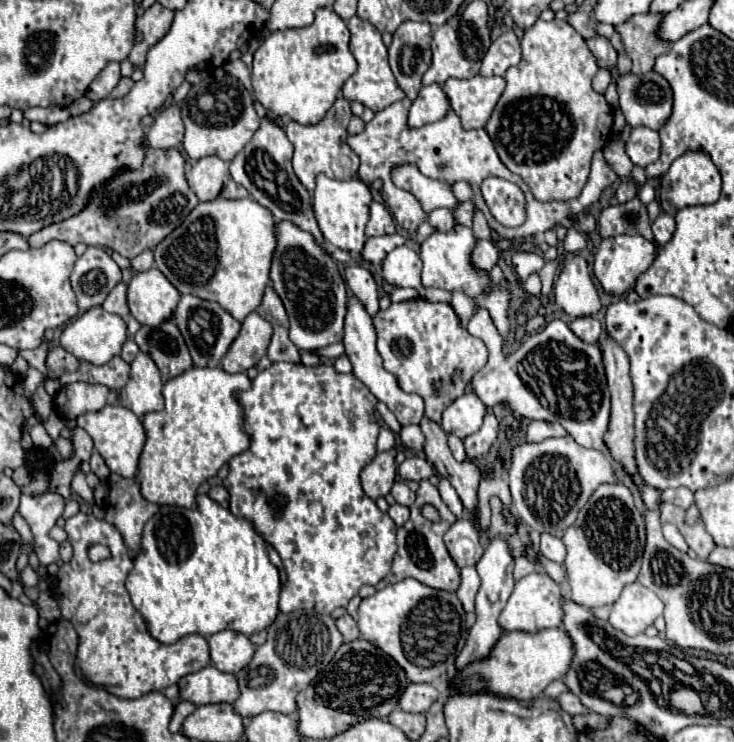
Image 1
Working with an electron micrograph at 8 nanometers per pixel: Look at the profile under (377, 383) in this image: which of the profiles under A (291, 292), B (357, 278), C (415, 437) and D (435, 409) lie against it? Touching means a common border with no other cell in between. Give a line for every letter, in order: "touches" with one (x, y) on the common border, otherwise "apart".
A: touches (344, 320)
B: touches (362, 306)
C: touches (410, 424)
D: touches (393, 373)

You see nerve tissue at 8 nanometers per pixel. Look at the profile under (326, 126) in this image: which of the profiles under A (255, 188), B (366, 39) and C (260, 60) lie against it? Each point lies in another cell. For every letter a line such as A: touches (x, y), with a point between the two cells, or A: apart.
A: touches (291, 163)
B: touches (345, 98)
C: touches (319, 120)

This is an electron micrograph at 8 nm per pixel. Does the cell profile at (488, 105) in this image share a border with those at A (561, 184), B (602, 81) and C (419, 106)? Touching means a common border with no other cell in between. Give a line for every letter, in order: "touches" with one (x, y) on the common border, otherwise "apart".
A: touches (497, 101)
B: apart
C: touches (446, 97)

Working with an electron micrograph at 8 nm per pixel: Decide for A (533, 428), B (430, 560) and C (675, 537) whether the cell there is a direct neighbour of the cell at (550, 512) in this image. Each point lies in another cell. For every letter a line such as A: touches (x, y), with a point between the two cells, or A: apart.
A: touches (544, 439)
B: apart
C: apart

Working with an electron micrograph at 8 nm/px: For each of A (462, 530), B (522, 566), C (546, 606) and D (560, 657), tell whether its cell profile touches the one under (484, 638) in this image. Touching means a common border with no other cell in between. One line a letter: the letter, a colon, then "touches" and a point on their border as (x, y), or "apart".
A: touches (481, 556)
B: touches (512, 570)
C: touches (503, 607)
D: touches (480, 657)

